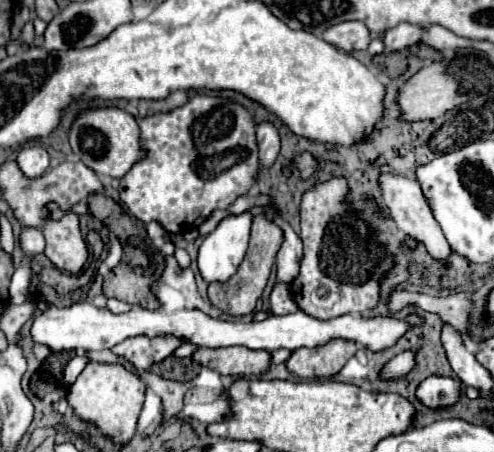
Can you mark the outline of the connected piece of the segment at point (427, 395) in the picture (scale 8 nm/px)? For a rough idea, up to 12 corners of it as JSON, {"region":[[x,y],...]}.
{"region":[[427,377],[417,397],[427,407],[447,407],[461,397],[459,381]]}

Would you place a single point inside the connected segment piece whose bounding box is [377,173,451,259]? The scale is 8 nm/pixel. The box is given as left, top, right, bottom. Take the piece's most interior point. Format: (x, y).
(402, 196)

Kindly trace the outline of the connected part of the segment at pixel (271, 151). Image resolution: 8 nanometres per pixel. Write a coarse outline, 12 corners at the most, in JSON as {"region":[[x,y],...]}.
{"region":[[271,121],[257,125],[261,169],[273,165],[281,147]]}

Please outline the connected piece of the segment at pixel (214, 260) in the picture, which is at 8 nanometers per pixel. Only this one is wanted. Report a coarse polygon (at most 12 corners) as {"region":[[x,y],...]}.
{"region":[[251,211],[227,215],[203,237],[207,283],[229,281],[247,251]]}

